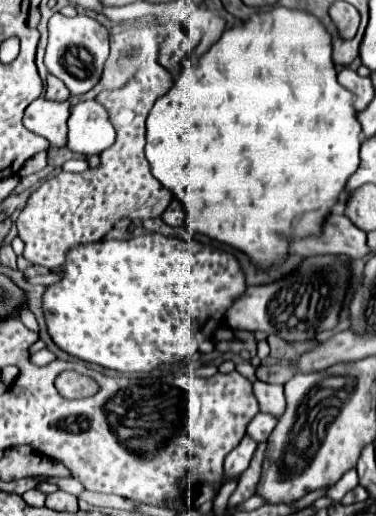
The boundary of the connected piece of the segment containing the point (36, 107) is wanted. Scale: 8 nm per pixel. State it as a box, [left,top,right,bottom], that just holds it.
[23,97,69,149]

